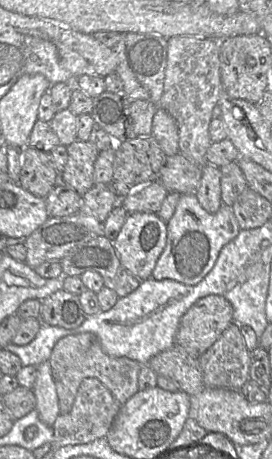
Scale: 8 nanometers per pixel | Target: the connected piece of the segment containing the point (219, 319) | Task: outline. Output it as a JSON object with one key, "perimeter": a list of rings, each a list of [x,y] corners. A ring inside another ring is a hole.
{"perimeter":[[[220,295],[203,297],[182,316],[173,347],[199,357],[233,322],[233,308],[226,298]]]}

